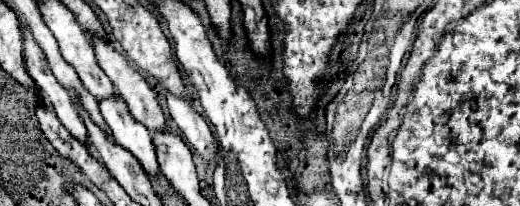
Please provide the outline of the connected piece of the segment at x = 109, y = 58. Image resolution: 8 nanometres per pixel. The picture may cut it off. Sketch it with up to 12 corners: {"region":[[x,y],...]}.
{"region":[[93,38],[95,56],[149,132],[167,130],[165,116],[139,72],[111,44]]}

